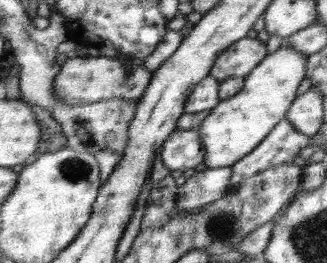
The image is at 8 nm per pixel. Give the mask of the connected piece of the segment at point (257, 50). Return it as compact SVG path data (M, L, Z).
M258 38L243 39L231 43L214 61L209 76L218 80L244 78L249 75L267 55L266 43Z

